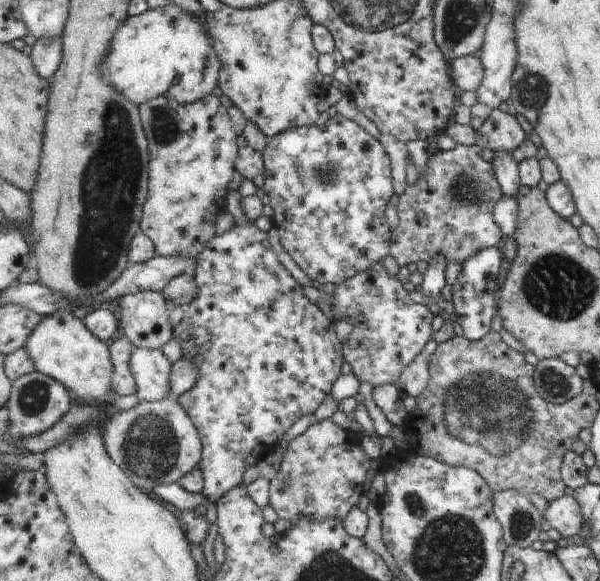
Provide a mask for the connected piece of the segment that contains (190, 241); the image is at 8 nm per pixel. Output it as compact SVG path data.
M219 93L194 103L170 101L165 95L140 106L142 123L150 142L150 192L144 205L141 230L151 238L160 257L195 259L216 235L217 216L227 208L227 186L235 178L235 161L240 147L233 120L221 104Z

